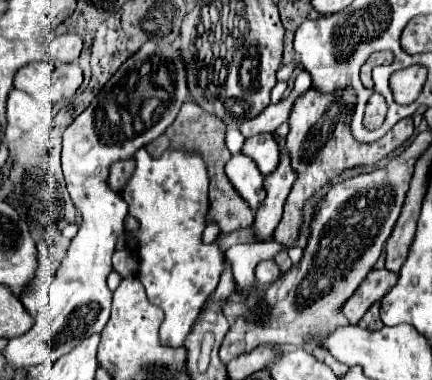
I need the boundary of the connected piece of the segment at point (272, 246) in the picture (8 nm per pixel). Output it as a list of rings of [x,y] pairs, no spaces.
[[[276,241],[250,243],[250,245],[232,245],[226,251],[226,261],[230,263],[232,275],[240,291],[250,291],[254,285],[254,269],[260,261],[272,259],[282,249]]]

